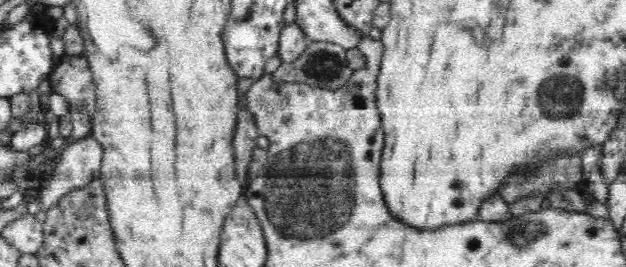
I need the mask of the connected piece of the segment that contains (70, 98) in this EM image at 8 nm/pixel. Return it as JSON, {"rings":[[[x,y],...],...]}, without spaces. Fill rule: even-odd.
{"rings":[[[64,53],[55,65],[53,80],[51,89],[65,97],[70,111],[92,117],[96,112],[96,97],[92,94],[94,81],[85,56]]]}

